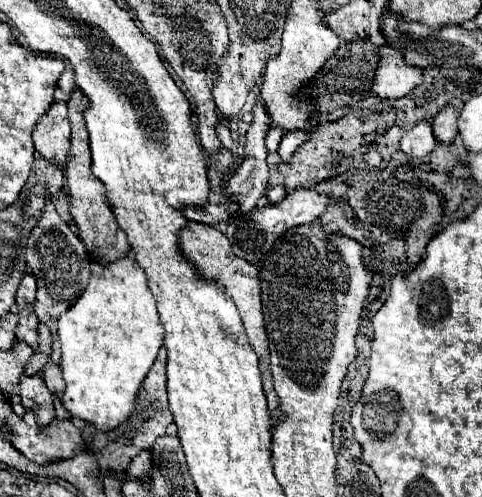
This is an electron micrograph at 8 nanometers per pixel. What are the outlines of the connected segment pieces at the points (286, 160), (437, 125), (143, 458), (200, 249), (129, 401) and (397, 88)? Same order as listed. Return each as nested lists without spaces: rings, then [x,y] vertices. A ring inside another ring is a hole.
[[[288,132],[282,136],[282,142],[278,146],[278,156],[282,164],[290,164],[292,162],[292,154],[296,152],[296,148],[300,144],[304,144],[308,140],[306,132]]]
[[[452,100],[452,104],[448,104],[436,118],[434,118],[434,124],[432,124],[432,130],[434,130],[434,138],[440,142],[440,144],[452,144],[458,136],[456,132],[456,120],[460,116],[460,110],[462,110],[464,102],[462,100]]]
[[[144,450],[130,462],[130,472],[126,472],[124,480],[134,480],[134,478],[144,480],[148,468],[152,468],[152,454],[148,450]]]
[[[188,222],[188,228],[184,232],[180,232],[180,250],[184,252],[186,258],[192,260],[192,264],[200,270],[202,276],[218,280],[226,288],[226,292],[230,294],[232,302],[236,304],[236,308],[238,308],[238,312],[242,316],[242,324],[244,324],[246,336],[250,340],[250,346],[254,348],[254,352],[258,354],[258,360],[260,360],[260,372],[262,372],[264,392],[266,392],[266,398],[268,398],[270,416],[272,416],[272,420],[280,420],[282,418],[282,412],[278,408],[280,402],[278,402],[278,396],[276,396],[274,386],[272,386],[272,372],[270,372],[270,364],[268,364],[268,338],[266,338],[264,322],[262,322],[260,280],[256,276],[256,266],[252,266],[246,260],[234,256],[228,238],[218,228],[208,228],[206,224]]]
[[[130,256],[114,260],[108,266],[92,262],[92,276],[84,294],[58,320],[58,336],[62,342],[62,372],[66,380],[66,392],[62,396],[64,408],[74,418],[90,422],[102,432],[114,430],[130,416],[140,384],[152,368],[164,342],[164,328],[158,320],[154,296],[148,292],[146,276],[140,264]]]
[[[388,45],[382,48],[382,62],[374,74],[370,92],[380,98],[402,98],[422,80],[422,70],[404,64],[404,55]]]

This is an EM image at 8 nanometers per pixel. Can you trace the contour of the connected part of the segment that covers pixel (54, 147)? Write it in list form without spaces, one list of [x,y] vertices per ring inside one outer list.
[[[54,102],[48,116],[36,124],[34,130],[36,152],[48,162],[66,170],[66,156],[70,154],[70,122],[66,116],[66,104]]]

